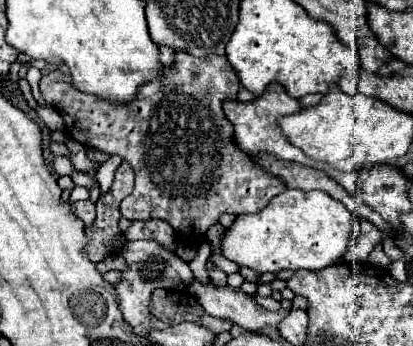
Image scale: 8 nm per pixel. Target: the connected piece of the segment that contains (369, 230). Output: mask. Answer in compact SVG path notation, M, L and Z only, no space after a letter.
M361 220L361 232L351 240L349 244L349 252L347 252L347 262L365 262L369 252L375 248L377 242L381 242L385 238L385 234L375 228L371 222Z

